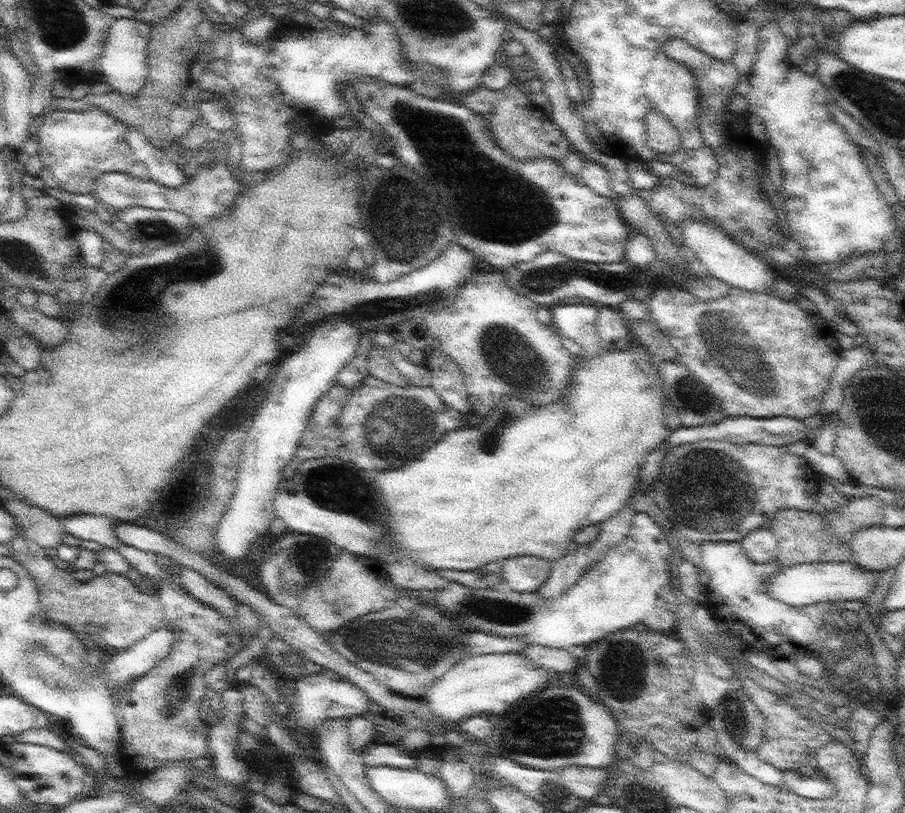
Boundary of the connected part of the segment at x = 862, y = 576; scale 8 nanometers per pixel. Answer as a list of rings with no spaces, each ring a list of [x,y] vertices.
[[[852,562],[796,564],[783,568],[778,573],[768,576],[766,590],[772,598],[786,602],[788,606],[802,608],[820,602],[842,602],[843,600],[867,600],[880,580],[881,573],[864,571]]]

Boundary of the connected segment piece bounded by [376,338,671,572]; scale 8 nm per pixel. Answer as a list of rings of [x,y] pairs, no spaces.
[[[635,338],[630,340],[630,346],[626,350],[608,350],[600,356],[589,358],[584,355],[578,359],[580,362],[574,370],[574,376],[564,394],[564,400],[536,408],[528,404],[526,400],[512,396],[506,402],[498,402],[490,415],[482,417],[483,420],[476,427],[476,431],[467,432],[463,428],[454,430],[444,436],[433,448],[424,452],[418,460],[414,460],[412,464],[404,468],[386,469],[386,472],[380,472],[376,476],[376,482],[380,484],[381,496],[388,508],[386,542],[392,546],[393,554],[401,557],[394,557],[396,561],[416,562],[418,565],[427,565],[432,569],[442,571],[464,570],[464,572],[518,556],[536,556],[554,562],[568,553],[567,549],[576,532],[585,526],[600,524],[608,520],[628,504],[631,497],[636,494],[641,470],[650,452],[663,444],[671,434],[664,411],[664,403],[668,398],[662,374],[654,366],[652,354]]]

